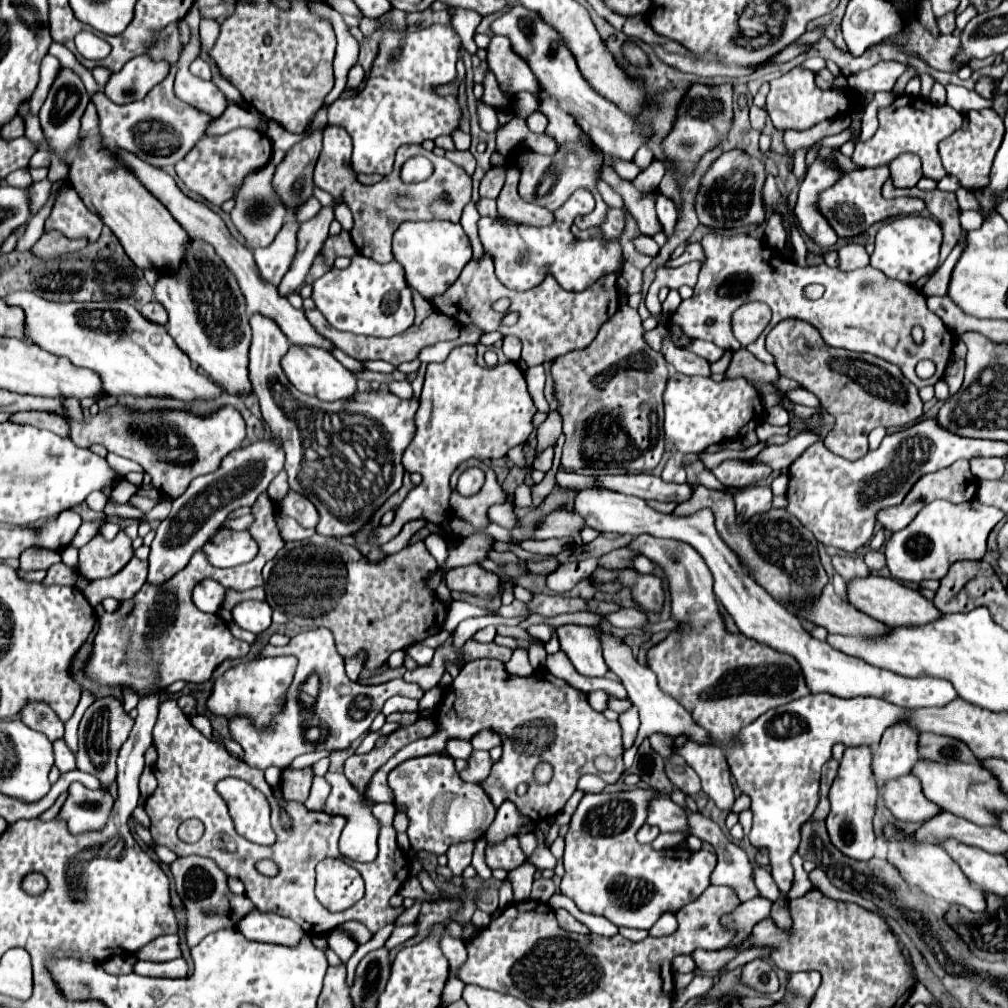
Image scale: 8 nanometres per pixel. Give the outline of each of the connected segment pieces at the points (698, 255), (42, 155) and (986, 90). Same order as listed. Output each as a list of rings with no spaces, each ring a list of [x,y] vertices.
[[[691,243],[689,247],[687,247],[687,251],[681,255],[681,257],[677,257],[677,259],[669,259],[665,266],[667,267],[677,267],[677,265],[683,265],[683,263],[689,263],[689,261],[701,261],[703,263],[703,249],[701,249],[701,245],[699,243]]]
[[[41,147],[41,149],[31,157],[29,167],[31,167],[31,169],[33,169],[33,167],[49,167],[49,153],[47,153],[45,147]]]
[[[987,75],[979,77],[979,81],[975,83],[975,91],[977,91],[981,97],[987,97],[987,99],[993,97],[995,87],[997,87],[997,81],[995,81],[993,77],[987,77]]]

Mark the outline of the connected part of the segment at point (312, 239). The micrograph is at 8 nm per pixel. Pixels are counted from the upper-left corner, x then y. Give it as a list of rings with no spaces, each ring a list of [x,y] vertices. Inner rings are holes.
[[[323,207],[317,217],[313,217],[307,223],[301,223],[297,231],[297,253],[293,257],[293,263],[285,277],[281,279],[277,291],[281,297],[287,297],[295,293],[303,283],[305,277],[315,261],[315,257],[321,253],[327,237],[329,237],[329,223],[333,221],[333,211],[329,207]]]

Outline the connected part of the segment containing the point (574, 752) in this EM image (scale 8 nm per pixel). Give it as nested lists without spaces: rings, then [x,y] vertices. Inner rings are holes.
[[[473,659],[453,679],[451,687],[443,695],[443,703],[439,703],[435,707],[435,713],[437,713],[437,729],[435,729],[435,733],[431,737],[417,739],[415,743],[409,743],[405,749],[397,751],[397,755],[391,761],[387,761],[373,775],[373,781],[369,783],[369,789],[367,789],[367,797],[369,799],[373,799],[377,803],[393,803],[395,795],[393,795],[393,789],[387,785],[387,775],[391,773],[391,769],[395,769],[397,765],[401,765],[407,759],[421,757],[421,755],[445,755],[445,757],[449,757],[447,741],[451,741],[451,739],[471,741],[473,735],[477,735],[477,733],[481,733],[485,729],[495,731],[495,733],[501,735],[501,739],[503,739],[503,755],[501,755],[501,759],[497,763],[493,763],[491,773],[489,773],[487,781],[483,783],[483,789],[489,791],[489,797],[491,797],[491,801],[495,805],[497,805],[497,801],[505,801],[505,799],[515,801],[519,811],[529,815],[533,821],[555,817],[563,809],[563,805],[569,801],[569,797],[575,793],[577,781],[585,773],[599,775],[607,783],[615,783],[619,779],[619,775],[623,773],[623,747],[621,747],[621,729],[619,729],[619,725],[607,721],[601,713],[597,713],[589,705],[585,691],[573,689],[567,681],[555,679],[547,671],[535,671],[529,677],[519,677],[517,675],[517,677],[507,679],[505,663],[501,663],[497,659]],[[599,755],[611,755],[615,759],[615,769],[611,773],[601,773],[595,767],[595,757],[599,757]],[[539,763],[549,763],[553,767],[553,777],[545,785],[535,781],[535,767]],[[519,783],[529,783],[526,794],[517,795],[515,789],[517,789]]]

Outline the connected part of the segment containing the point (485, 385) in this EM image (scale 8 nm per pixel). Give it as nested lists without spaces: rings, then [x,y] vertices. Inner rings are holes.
[[[463,343],[455,347],[443,363],[429,363],[425,373],[423,393],[419,399],[419,411],[415,413],[417,433],[403,457],[405,471],[421,473],[423,481],[409,491],[409,495],[401,503],[401,509],[395,513],[395,519],[391,525],[377,525],[371,529],[369,543],[383,545],[391,541],[393,537],[399,535],[401,527],[411,519],[425,519],[429,523],[441,525],[449,515],[449,477],[453,475],[453,471],[467,459],[481,459],[481,461],[497,459],[497,457],[503,457],[511,447],[523,445],[533,431],[531,419],[535,413],[537,409],[527,391],[523,371],[515,363],[505,363],[497,367],[479,367],[475,361],[473,343]]]

